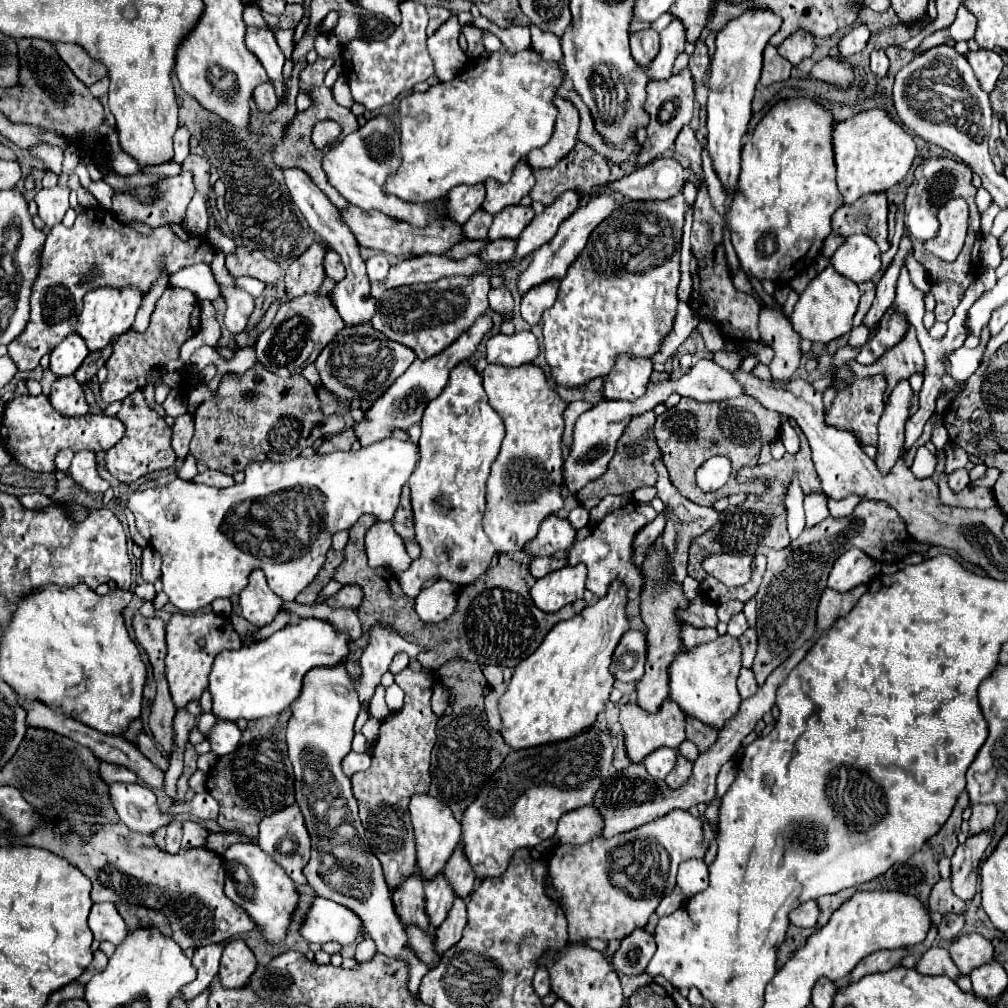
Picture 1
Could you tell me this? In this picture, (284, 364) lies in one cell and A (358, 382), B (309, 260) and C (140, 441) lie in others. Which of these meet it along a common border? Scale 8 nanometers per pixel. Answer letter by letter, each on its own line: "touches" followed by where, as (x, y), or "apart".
A: touches (328, 343)
B: touches (303, 294)
C: apart

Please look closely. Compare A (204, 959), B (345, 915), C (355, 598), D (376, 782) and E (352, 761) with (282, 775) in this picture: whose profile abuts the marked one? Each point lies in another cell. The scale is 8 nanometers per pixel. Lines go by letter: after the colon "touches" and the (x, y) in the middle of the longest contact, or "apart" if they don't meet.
A: apart
B: apart
C: apart
D: apart
E: apart

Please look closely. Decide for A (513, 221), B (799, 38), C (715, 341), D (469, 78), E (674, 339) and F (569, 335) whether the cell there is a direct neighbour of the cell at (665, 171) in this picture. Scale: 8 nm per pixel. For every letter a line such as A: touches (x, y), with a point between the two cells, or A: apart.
A: apart
B: apart
C: apart
D: apart
E: apart
F: touches (653, 200)

